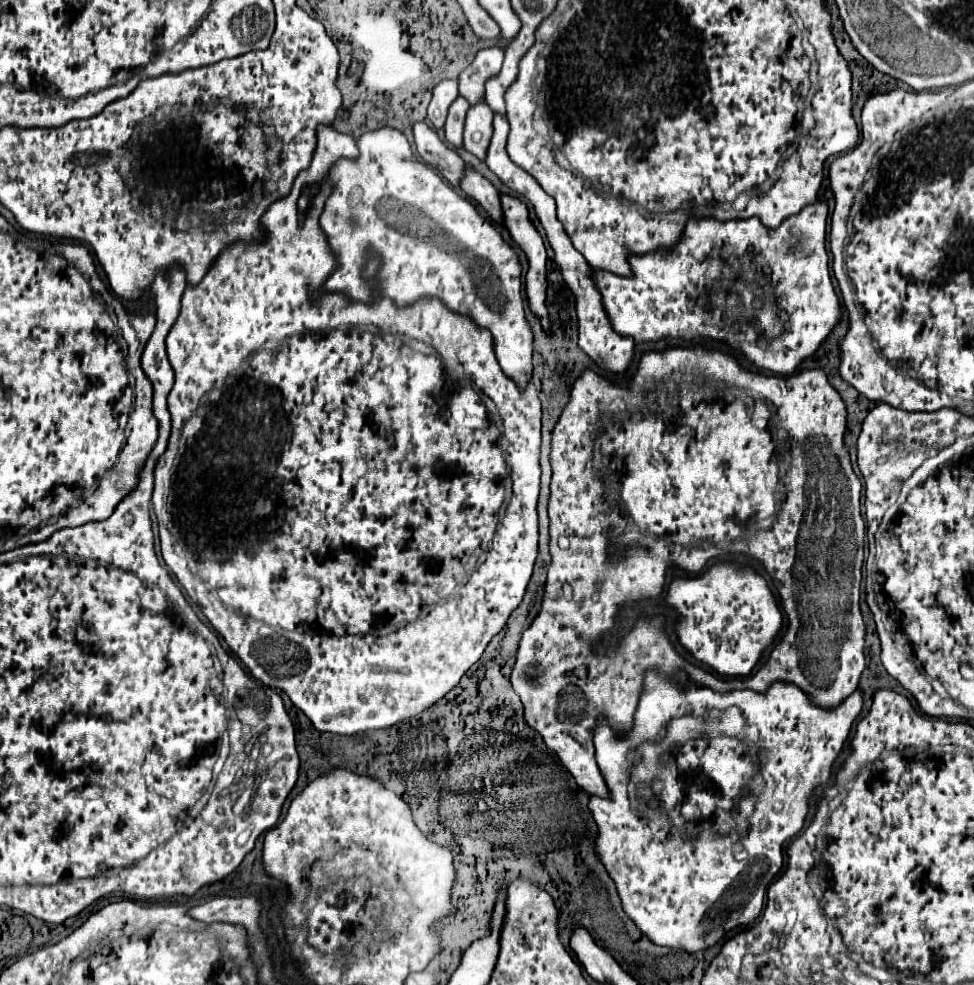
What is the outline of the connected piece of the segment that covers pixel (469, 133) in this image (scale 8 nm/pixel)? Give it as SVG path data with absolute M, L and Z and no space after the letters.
M481 102L477 108L469 108L465 120L465 150L469 150L479 160L485 160L487 148L493 136L493 112L491 108Z

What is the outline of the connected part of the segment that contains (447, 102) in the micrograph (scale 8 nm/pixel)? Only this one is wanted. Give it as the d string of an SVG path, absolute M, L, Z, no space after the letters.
M443 80L441 84L435 86L433 100L427 110L427 118L433 122L435 128L443 128L445 118L447 118L447 110L457 100L457 96L459 96L459 90L457 90L455 80Z

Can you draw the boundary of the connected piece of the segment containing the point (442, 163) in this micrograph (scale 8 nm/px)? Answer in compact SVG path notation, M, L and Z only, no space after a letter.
M417 122L413 126L413 134L421 160L439 170L451 186L459 188L461 178L465 176L465 162L459 158L459 154L447 148L445 142L441 142L441 138L437 136L437 132L425 122Z

